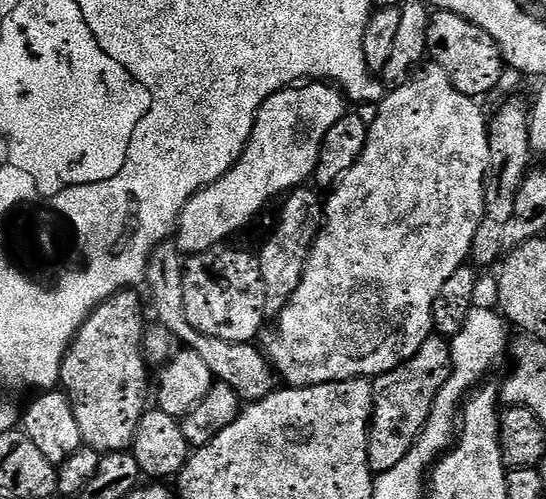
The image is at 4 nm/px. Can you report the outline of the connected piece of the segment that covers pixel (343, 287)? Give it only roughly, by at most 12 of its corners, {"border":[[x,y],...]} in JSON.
{"border":[[391,89],[266,355],[375,378],[433,335],[484,217],[489,117]]}

